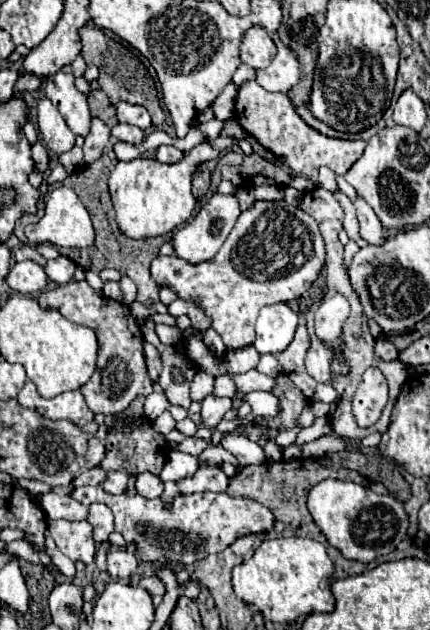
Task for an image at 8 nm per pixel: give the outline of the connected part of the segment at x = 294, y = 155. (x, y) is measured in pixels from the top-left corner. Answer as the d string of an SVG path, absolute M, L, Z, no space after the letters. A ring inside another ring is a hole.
M244 82L238 88L234 118L248 134L253 135L260 144L280 158L284 164L288 164L294 170L294 174L303 175L312 180L315 187L318 187L320 167L328 166L338 176L342 176L362 156L364 146L366 146L366 142L362 142L362 140L332 140L332 138L320 136L316 130L308 128L300 120L300 116L296 114L296 108L292 106L292 102L286 94L270 94L256 82Z

